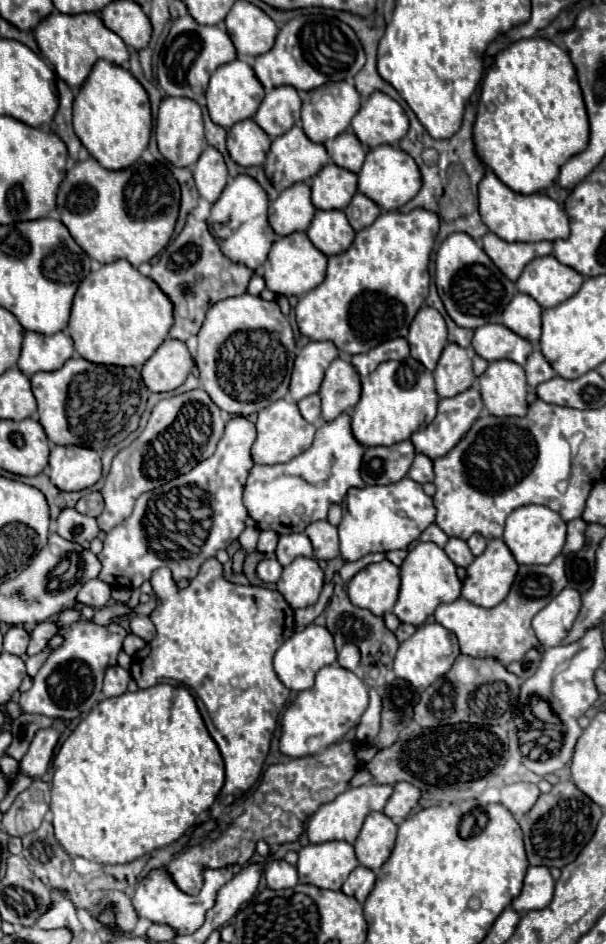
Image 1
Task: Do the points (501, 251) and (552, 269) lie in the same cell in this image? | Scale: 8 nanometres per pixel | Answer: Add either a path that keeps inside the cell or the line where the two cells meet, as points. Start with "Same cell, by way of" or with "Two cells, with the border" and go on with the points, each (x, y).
Two cells, with the border (516, 284), (518, 278), (522, 275), (523, 269), (532, 260), (534, 260), (534, 258), (553, 255)

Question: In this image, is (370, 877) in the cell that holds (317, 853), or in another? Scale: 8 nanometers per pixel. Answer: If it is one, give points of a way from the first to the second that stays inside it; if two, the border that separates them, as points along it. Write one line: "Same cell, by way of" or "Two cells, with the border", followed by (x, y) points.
Two cells, with the border (341, 891), (342, 886), (346, 881), (346, 878), (348, 878), (348, 876), (350, 875), (350, 872), (353, 872), (354, 868), (357, 868), (359, 865)

